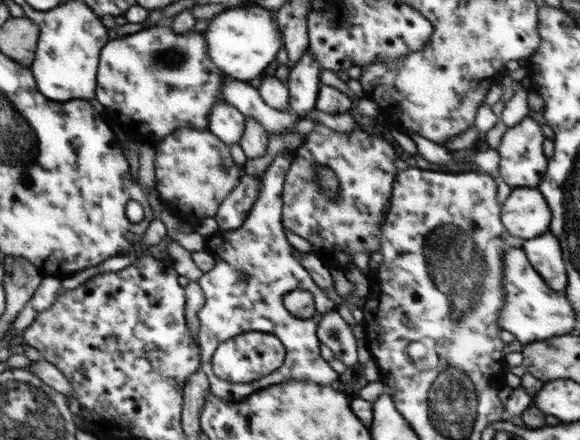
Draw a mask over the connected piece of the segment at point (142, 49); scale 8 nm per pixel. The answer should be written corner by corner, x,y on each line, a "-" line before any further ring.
151,26
119,36
102,48
96,99
125,120
120,130
127,138
137,144
151,142
156,145
181,128
209,130
207,115
211,115
211,107
215,103
223,101
223,79
229,78
209,59
207,42
201,32
187,30
185,34
177,36
170,27

